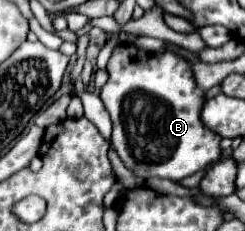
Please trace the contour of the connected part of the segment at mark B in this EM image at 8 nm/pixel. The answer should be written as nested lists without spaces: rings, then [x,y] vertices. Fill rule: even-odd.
[[[121,43],[113,49],[113,55],[107,63],[109,81],[101,89],[101,101],[113,123],[111,145],[125,163],[141,179],[161,177],[179,181],[197,171],[203,171],[223,159],[221,135],[215,135],[201,121],[201,107],[205,103],[203,89],[195,83],[195,75],[191,71],[191,63],[175,51],[163,49],[157,53],[149,53],[133,43]]]

